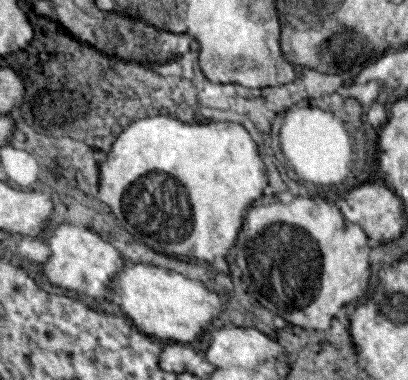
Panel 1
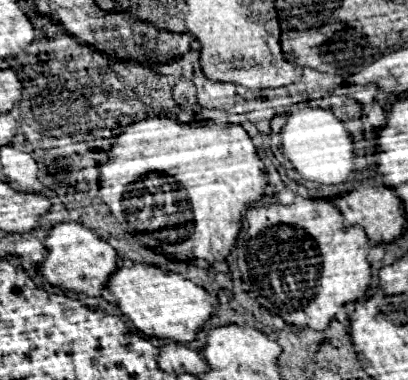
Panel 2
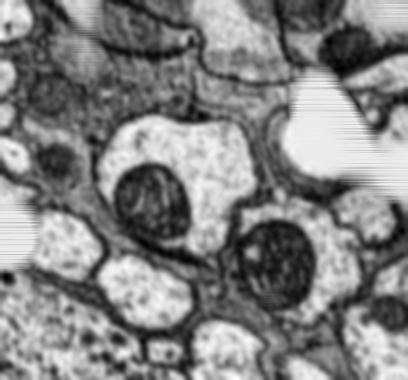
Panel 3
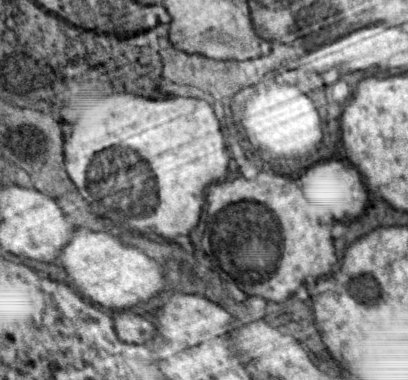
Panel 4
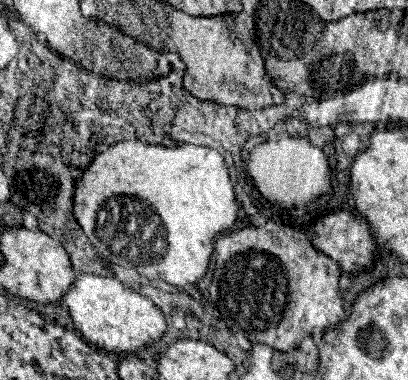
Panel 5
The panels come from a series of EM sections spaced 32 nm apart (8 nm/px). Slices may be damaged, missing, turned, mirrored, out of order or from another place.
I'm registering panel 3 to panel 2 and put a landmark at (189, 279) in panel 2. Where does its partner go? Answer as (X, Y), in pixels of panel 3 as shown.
(180, 272)

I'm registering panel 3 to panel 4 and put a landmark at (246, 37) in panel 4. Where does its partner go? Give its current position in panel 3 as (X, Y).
(279, 60)

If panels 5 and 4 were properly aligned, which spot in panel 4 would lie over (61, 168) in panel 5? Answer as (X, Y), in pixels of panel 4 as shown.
(51, 124)

